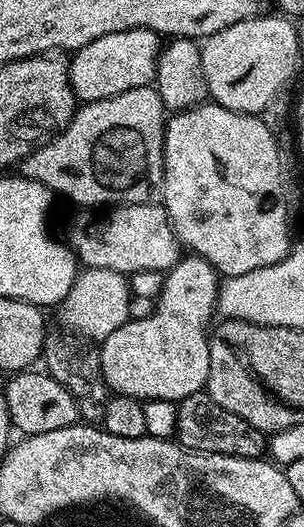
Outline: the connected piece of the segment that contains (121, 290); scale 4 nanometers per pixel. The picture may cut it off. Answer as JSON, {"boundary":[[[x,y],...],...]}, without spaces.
{"boundary":[[[85,268],[58,306],[58,312],[69,329],[67,332],[92,343],[104,341],[106,335],[118,331],[118,327],[122,327],[130,318],[146,319],[153,311],[153,301],[132,296],[125,274],[109,269]]]}

